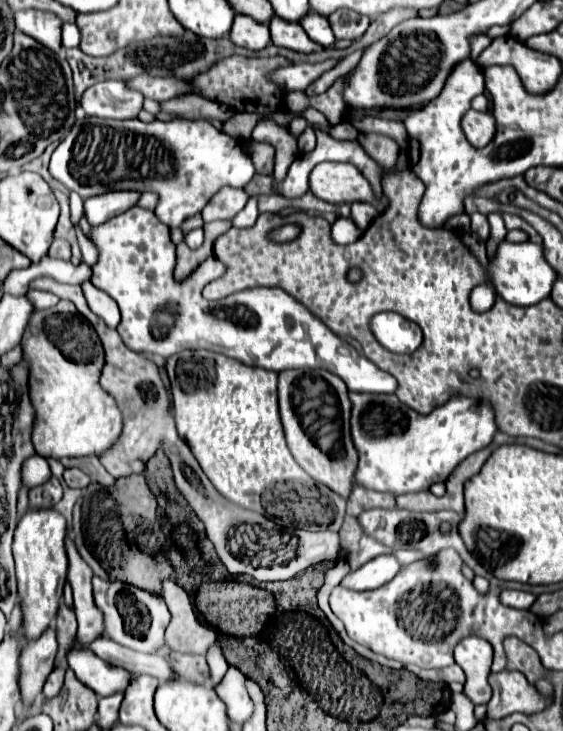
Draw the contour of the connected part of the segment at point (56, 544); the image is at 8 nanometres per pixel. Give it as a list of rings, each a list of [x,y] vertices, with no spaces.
[[[32,509],[26,513],[14,533],[14,561],[18,581],[18,603],[22,609],[22,625],[26,639],[38,639],[56,619],[58,605],[62,599],[62,587],[66,585],[68,557],[64,549],[66,521],[52,509]]]

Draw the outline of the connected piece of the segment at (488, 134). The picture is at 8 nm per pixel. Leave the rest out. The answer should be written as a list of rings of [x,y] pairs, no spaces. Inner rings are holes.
[[[470,109],[462,117],[462,131],[474,147],[484,147],[494,137],[496,123],[490,113],[480,113],[480,111]]]

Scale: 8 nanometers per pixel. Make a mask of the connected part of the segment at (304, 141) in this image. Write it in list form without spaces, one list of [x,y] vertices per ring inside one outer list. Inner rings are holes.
[[[306,127],[304,133],[298,137],[298,147],[300,147],[300,153],[308,153],[312,151],[316,145],[316,135],[312,131],[312,127]]]

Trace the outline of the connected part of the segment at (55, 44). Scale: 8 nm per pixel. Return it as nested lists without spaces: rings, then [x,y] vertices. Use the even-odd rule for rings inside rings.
[[[28,9],[28,11],[16,11],[14,13],[16,19],[16,29],[22,33],[28,33],[30,37],[34,37],[36,41],[40,41],[42,45],[46,45],[52,51],[60,51],[62,49],[62,19],[54,13],[48,11],[36,11],[36,9]]]

